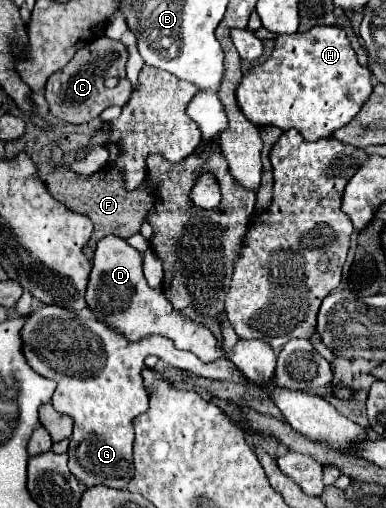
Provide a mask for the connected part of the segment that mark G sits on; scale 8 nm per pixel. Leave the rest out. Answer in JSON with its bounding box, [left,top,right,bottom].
[21,305,249,489]

